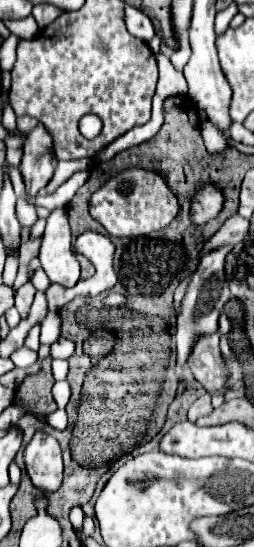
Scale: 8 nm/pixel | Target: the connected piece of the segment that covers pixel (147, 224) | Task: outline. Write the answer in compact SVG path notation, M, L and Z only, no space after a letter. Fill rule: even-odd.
M124 169L116 177L112 177L106 185L102 185L92 197L90 197L90 215L108 231L112 237L140 237L148 235L152 231L158 231L166 227L180 211L176 195L168 189L166 181L144 169ZM122 177L130 177L132 181L132 193L122 195L118 191L118 185Z

